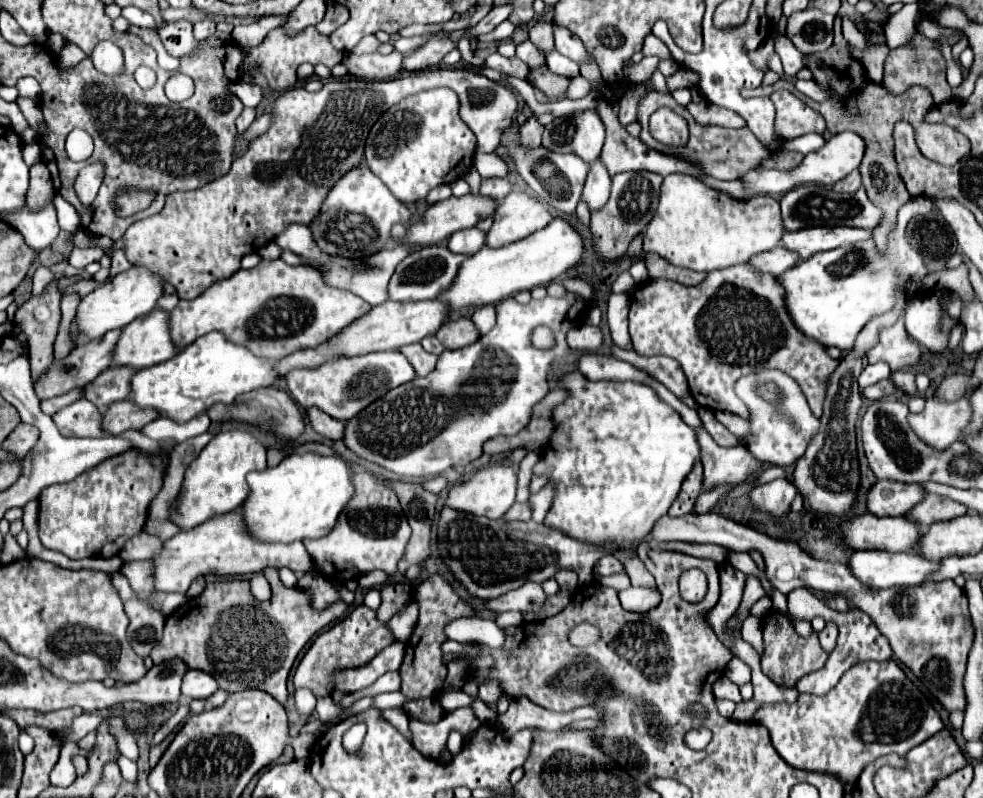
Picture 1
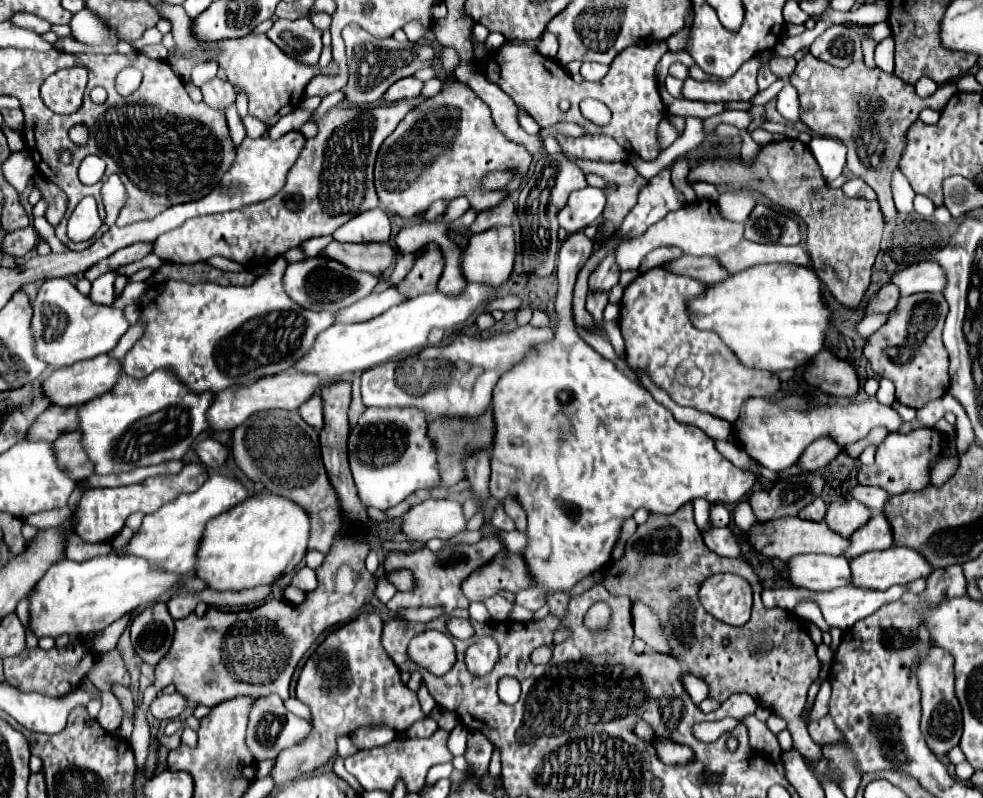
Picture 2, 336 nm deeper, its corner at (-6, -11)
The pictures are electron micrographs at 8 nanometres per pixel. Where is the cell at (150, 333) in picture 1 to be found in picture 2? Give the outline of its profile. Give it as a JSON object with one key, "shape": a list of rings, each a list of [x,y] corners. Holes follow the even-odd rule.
{"shape":[[[100,355],[88,361],[78,361],[74,365],[68,367],[60,367],[56,371],[52,371],[44,381],[42,381],[42,393],[44,397],[58,407],[80,407],[84,403],[88,403],[90,399],[94,399],[96,395],[102,395],[104,391],[108,391],[108,387],[112,387],[112,383],[116,383],[116,375],[120,373],[122,365],[114,359],[110,359],[108,355]]]}

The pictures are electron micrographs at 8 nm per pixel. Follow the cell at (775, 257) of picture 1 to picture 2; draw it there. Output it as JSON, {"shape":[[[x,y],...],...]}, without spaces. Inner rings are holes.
{"shape":[[[682,255],[680,259],[664,263],[662,267],[674,275],[688,275],[702,283],[718,283],[720,279],[728,277],[728,273],[718,265],[718,261],[714,257]]]}

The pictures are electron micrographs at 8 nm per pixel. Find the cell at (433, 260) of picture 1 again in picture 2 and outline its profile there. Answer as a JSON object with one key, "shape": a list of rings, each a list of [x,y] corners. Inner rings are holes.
{"shape":[[[386,289],[382,293],[372,293],[360,301],[356,301],[354,305],[340,309],[334,317],[334,323],[360,323],[360,321],[368,321],[372,317],[382,315],[384,311],[388,311],[394,305],[400,305],[404,301],[404,297],[398,293],[398,289]]]}

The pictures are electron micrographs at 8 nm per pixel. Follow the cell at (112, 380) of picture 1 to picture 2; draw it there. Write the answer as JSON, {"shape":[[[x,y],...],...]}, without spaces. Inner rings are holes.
{"shape":[[[48,407],[26,431],[26,439],[32,441],[56,441],[62,433],[76,431],[78,415],[74,407]]]}

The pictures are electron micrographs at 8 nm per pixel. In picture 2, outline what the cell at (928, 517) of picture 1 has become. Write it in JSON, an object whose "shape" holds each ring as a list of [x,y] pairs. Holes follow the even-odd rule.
{"shape":[[[874,511],[872,519],[854,531],[854,535],[850,537],[850,545],[842,555],[846,559],[852,559],[856,555],[862,555],[874,549],[888,549],[888,547],[892,547],[892,529],[888,527],[884,513]]]}

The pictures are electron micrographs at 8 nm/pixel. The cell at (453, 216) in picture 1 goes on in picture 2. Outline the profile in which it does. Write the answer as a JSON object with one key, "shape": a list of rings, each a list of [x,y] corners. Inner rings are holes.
{"shape":[[[332,241],[322,253],[322,257],[342,263],[352,271],[366,271],[372,275],[382,275],[390,269],[394,251],[390,243],[340,243]]]}

